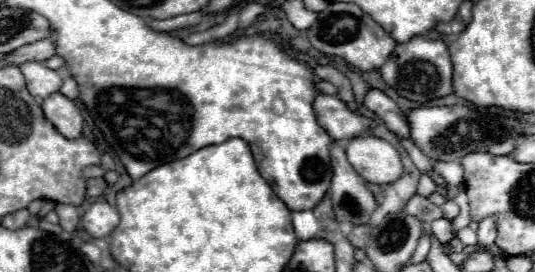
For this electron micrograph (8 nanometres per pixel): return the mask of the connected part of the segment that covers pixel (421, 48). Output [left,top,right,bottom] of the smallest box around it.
[381,36,453,102]

